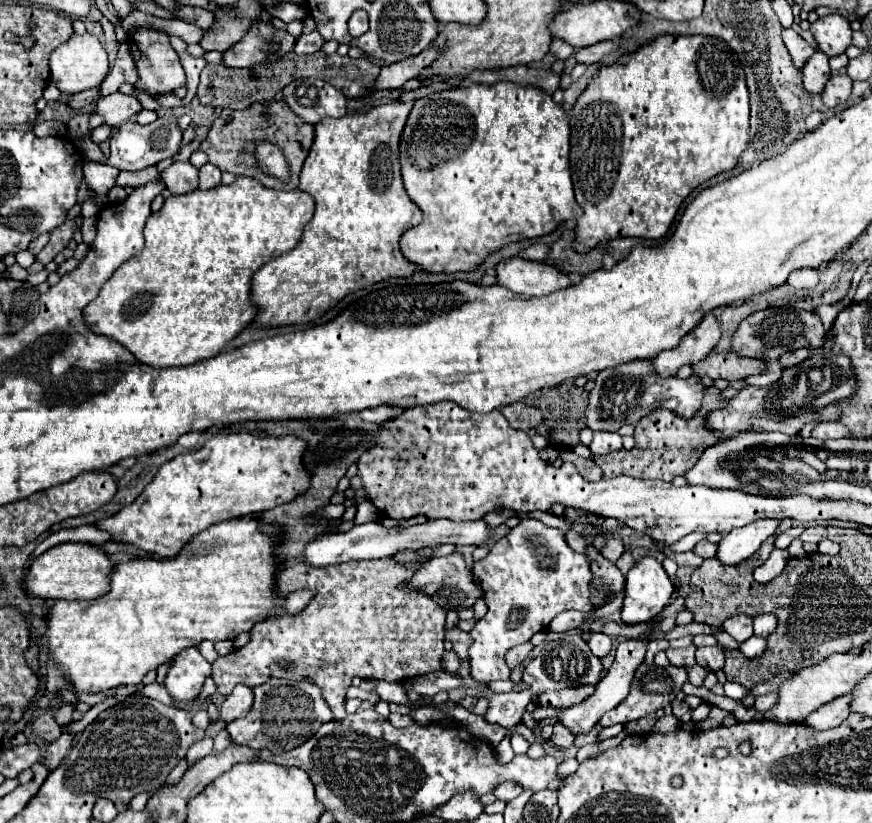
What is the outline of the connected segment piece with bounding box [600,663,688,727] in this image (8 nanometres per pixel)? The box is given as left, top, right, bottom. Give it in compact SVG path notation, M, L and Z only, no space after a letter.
M642 663L634 675L634 681L632 681L632 689L628 693L628 697L618 705L614 707L612 711L608 711L602 719L600 719L600 725L602 727L608 727L608 725L624 725L628 721L636 721L640 717L644 717L646 713L654 713L658 709L664 709L674 697L676 693L682 689L682 685L688 681L688 669L686 667L676 667L676 665L666 665L666 667L658 667L658 665L648 665L648 663Z

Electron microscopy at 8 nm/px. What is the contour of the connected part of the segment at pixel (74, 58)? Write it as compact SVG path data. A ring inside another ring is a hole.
M74 33L66 43L62 43L50 55L50 79L62 93L74 95L74 93L98 87L106 75L108 75L108 55L104 51L104 45L90 33L84 33L84 35Z

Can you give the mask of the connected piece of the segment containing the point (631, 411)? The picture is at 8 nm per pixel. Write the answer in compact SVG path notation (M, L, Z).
M650 359L630 361L604 369L596 375L596 387L590 391L590 405L586 409L586 421L592 431L618 431L624 423L636 423L640 417L648 417L656 409L668 409L682 419L694 417L702 407L704 385L700 377L688 379L660 377L652 371Z

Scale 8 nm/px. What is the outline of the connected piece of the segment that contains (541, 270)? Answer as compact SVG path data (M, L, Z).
M522 257L500 261L496 267L496 277L500 285L528 297L550 295L552 291L572 285L572 279L566 273L560 273L556 267Z

